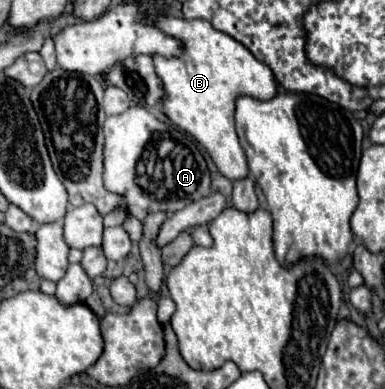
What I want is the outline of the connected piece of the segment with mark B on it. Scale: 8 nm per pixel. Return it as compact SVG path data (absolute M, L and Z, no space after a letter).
M155 16L147 22L157 22L165 34L179 38L185 44L185 52L177 58L153 56L155 70L167 92L163 100L163 112L173 124L197 138L225 178L243 180L249 174L249 166L235 132L235 100L237 96L257 96L257 100L269 100L269 96L277 96L279 86L271 68L259 62L241 42L233 40L225 32L215 30L207 20Z

